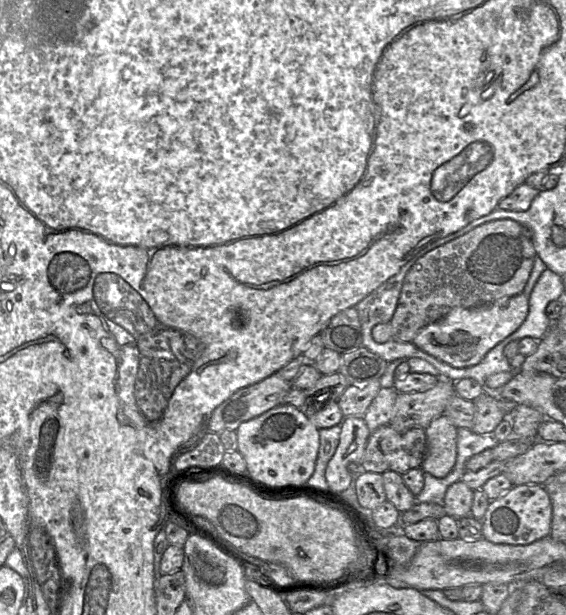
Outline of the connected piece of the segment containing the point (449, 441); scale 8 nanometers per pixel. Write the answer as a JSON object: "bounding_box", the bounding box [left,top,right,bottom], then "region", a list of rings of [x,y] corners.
{"bounding_box":[420,414,457,478],"region":[[[445,414],[425,428],[427,452],[420,467],[424,472],[436,478],[444,478],[451,472],[457,457],[457,430]]]}

